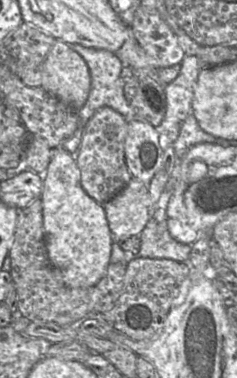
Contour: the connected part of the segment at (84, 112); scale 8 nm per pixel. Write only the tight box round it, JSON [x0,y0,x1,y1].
[61,44,134,155]

